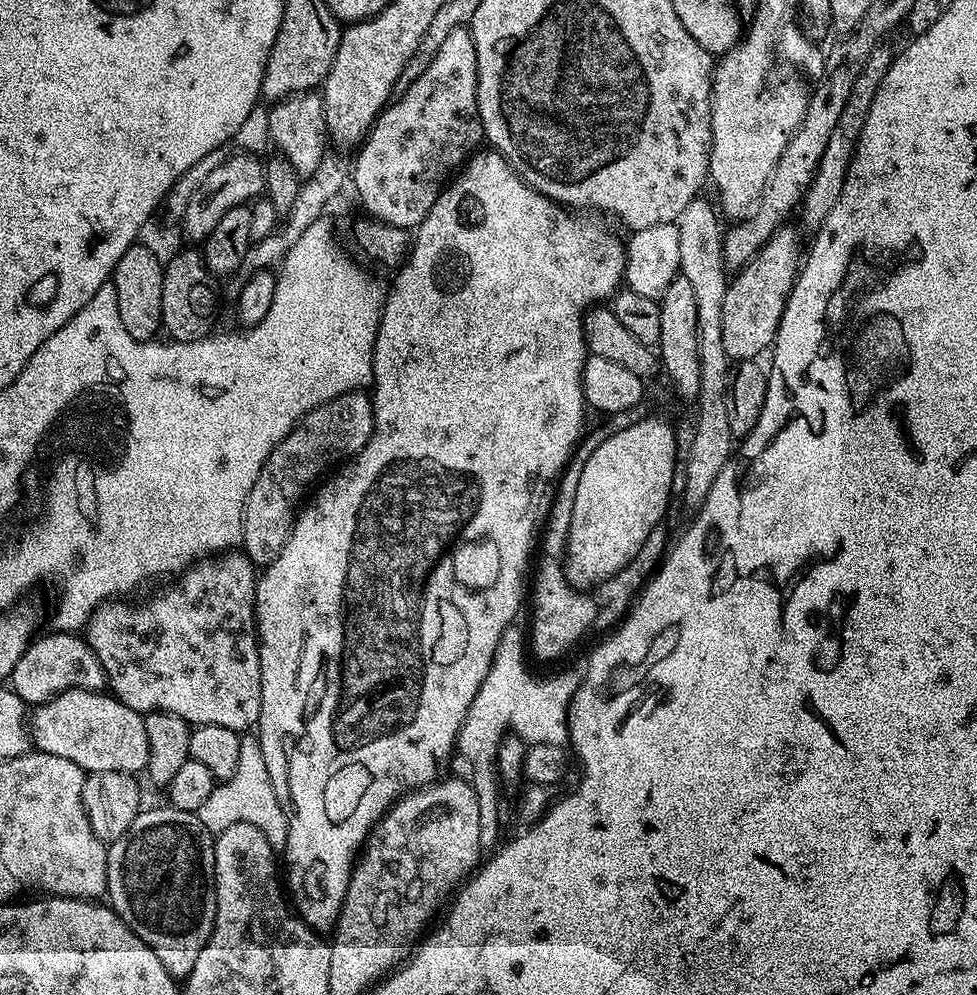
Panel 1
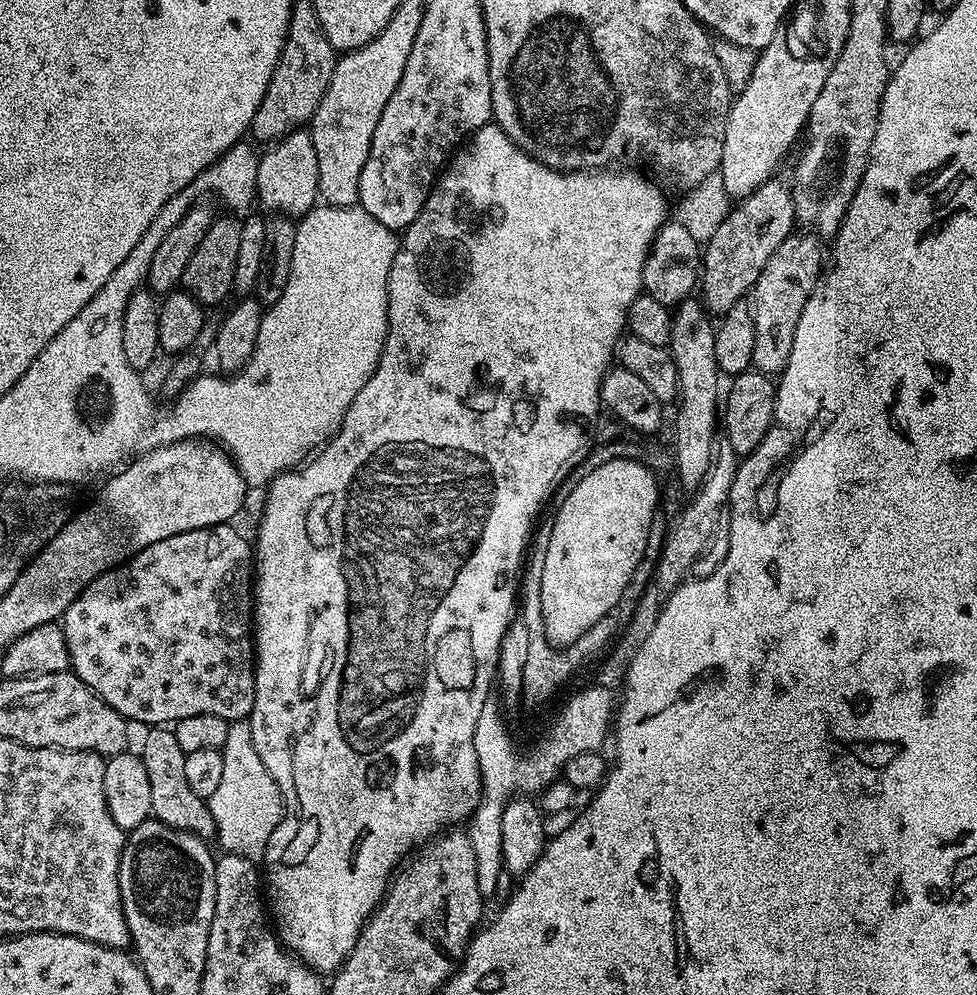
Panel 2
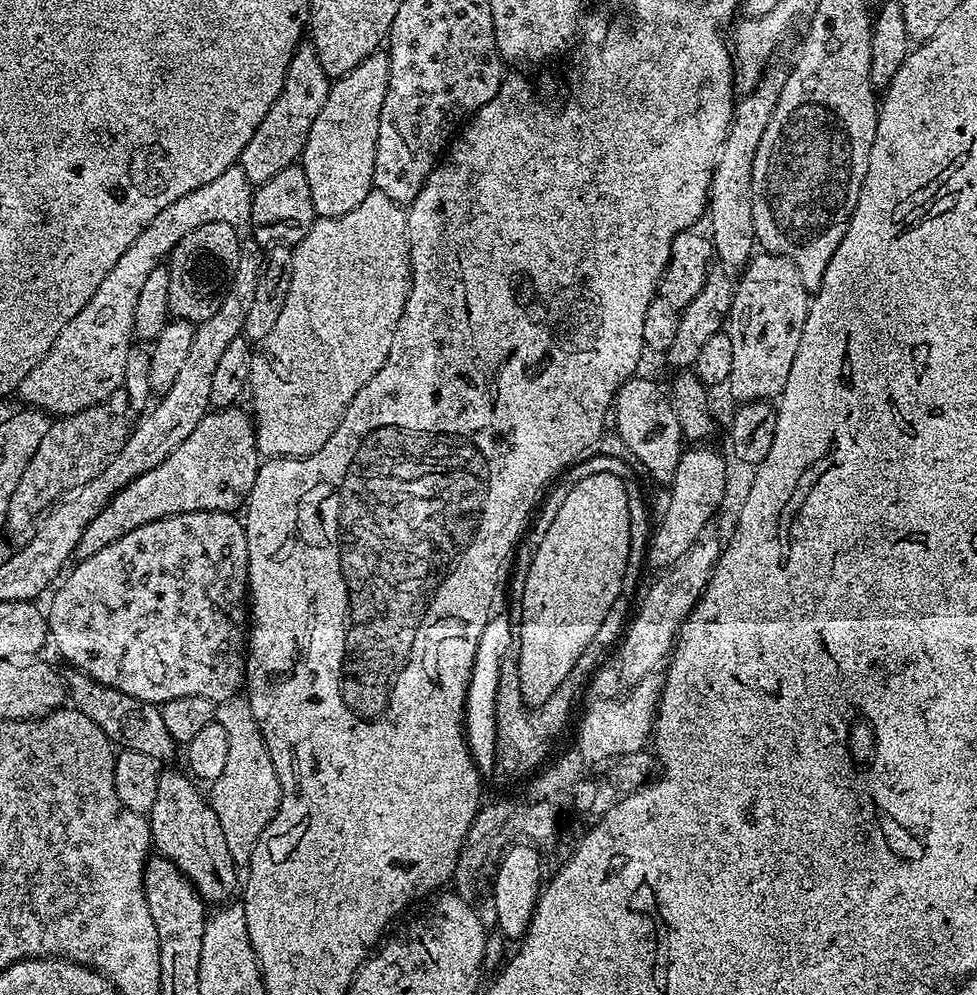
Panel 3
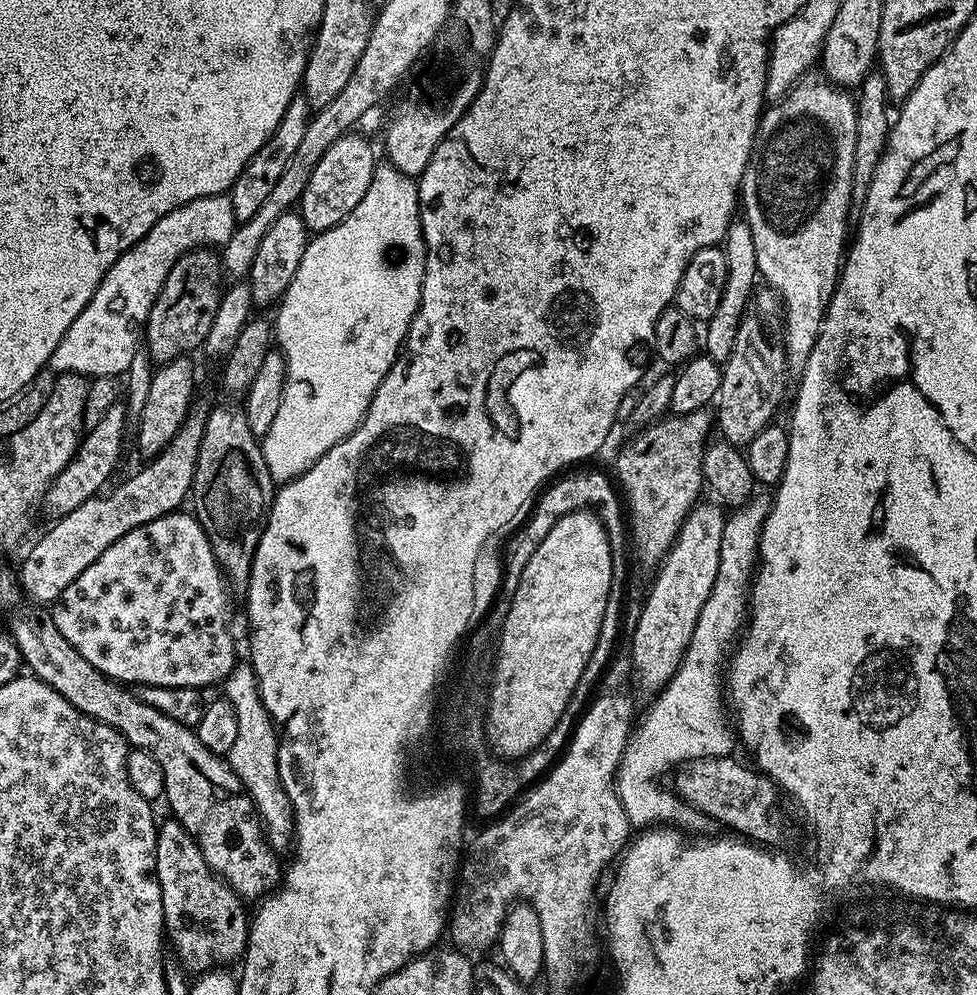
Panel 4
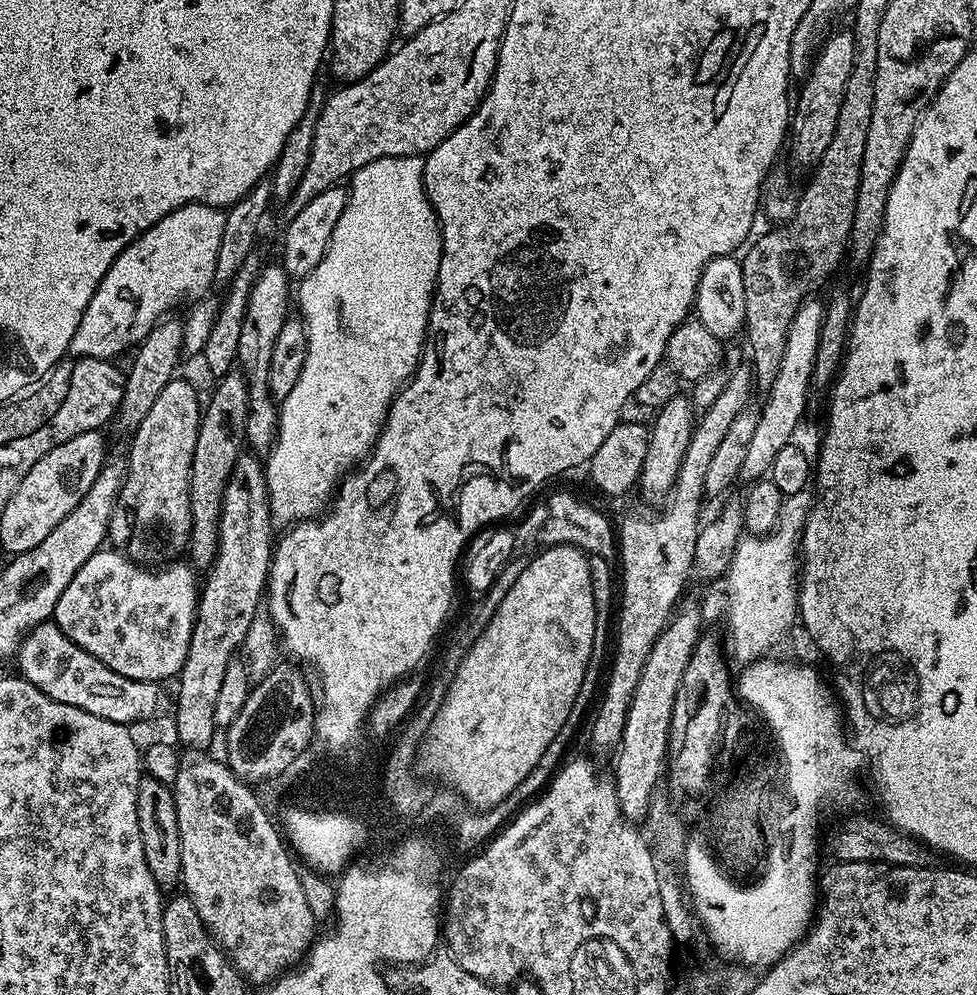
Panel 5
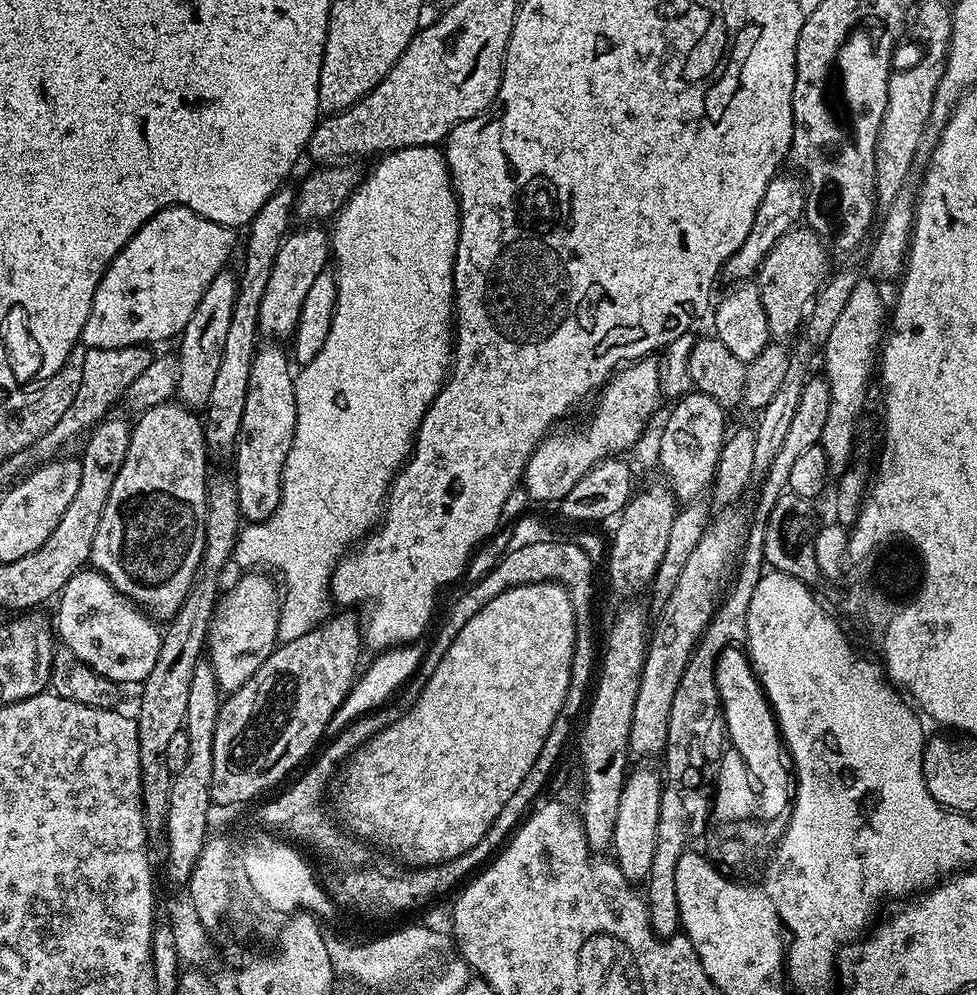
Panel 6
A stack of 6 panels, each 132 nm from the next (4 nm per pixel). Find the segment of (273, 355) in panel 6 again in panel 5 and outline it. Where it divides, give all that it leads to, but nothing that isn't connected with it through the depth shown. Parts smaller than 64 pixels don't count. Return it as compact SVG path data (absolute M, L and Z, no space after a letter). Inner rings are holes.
M283 263L268 264L261 272L255 273L252 289L244 307L242 318L242 334L238 338L238 354L236 359L244 376L248 379L248 421L244 431L247 443L253 444L255 451L267 453L276 439L278 423L278 404L268 393L268 371L270 357L274 351L274 341L278 338L278 330L282 330L282 322L290 315L288 309L288 283L290 277Z

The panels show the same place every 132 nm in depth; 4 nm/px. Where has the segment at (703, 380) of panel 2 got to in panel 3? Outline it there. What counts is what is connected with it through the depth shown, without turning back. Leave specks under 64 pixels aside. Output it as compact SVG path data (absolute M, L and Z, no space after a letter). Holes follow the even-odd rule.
M692 446L680 455L678 470L670 485L672 493L668 496L668 509L664 512L664 521L655 525L648 542L647 567L667 570L678 563L694 545L705 535L712 515L720 508L724 500L724 491L728 488L728 464L712 448Z

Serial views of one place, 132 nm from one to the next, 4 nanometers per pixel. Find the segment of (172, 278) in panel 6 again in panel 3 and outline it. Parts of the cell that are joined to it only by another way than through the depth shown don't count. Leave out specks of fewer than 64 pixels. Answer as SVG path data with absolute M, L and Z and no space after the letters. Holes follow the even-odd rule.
M238 166L227 168L214 182L206 182L206 186L198 186L198 190L190 190L190 194L182 194L178 202L170 202L162 214L157 214L154 222L130 242L126 249L126 254L114 262L114 270L106 274L106 279L102 281L102 286L94 290L94 298L78 310L78 314L69 324L64 327L62 334L54 338L54 346L46 354L38 366L26 378L22 378L18 389L18 396L25 400L25 405L31 406L36 410L43 410L53 417L65 418L72 416L75 412L80 412L83 408L93 408L96 404L108 400L112 392L121 391L124 383L124 371L126 370L126 354L130 347L130 325L134 314L134 302L138 302L138 294L142 290L142 285L146 283L146 278L150 270L161 267L162 261L171 256L174 246L190 234L190 230L198 230L198 226L206 226L206 222L226 222L227 224L239 225L240 221L240 188L249 187L248 179Z

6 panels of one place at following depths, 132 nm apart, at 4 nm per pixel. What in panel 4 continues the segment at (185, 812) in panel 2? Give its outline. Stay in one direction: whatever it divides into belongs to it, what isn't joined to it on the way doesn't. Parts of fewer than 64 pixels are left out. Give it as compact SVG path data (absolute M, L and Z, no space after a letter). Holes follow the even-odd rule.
M168 818L168 821L161 823L156 830L156 877L158 878L158 886L162 890L162 910L164 911L164 931L167 939L170 941L170 948L174 951L175 959L179 960L184 965L185 969L189 973L199 974L201 972L213 971L217 966L232 966L232 964L241 959L244 955L244 947L248 945L248 929L250 927L250 916L246 911L244 913L244 907L246 907L245 901L235 890L228 885L222 876L216 875L212 871L212 867L206 862L206 858L202 858L202 850L198 846L198 842L192 837L186 829L174 818Z

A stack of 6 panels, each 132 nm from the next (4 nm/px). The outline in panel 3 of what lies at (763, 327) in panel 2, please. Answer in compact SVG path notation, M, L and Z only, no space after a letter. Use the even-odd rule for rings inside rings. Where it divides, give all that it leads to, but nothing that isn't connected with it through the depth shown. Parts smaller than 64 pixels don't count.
M761 251L742 269L741 280L735 281L736 293L730 306L726 331L734 346L734 366L730 368L730 378L726 388L732 391L734 399L741 405L751 404L753 400L775 401L784 393L786 382L790 378L790 366L798 354L802 342L802 330L806 326L810 307L810 289L802 282L802 274L784 256L774 256L771 252Z

